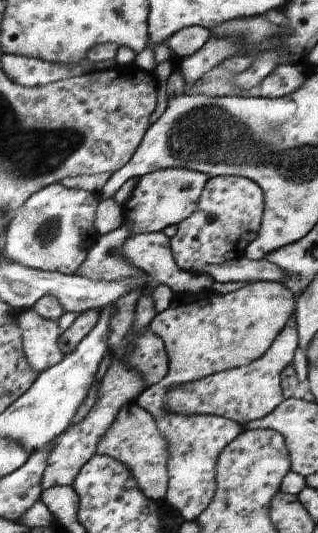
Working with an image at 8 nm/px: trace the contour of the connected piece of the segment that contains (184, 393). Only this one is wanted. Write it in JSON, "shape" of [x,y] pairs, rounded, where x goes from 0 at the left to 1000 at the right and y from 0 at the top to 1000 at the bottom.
{"shape":[[[925,582],[925,591],[912,591],[903,610],[887,615],[849,653],[818,672],[786,683],[547,726],[525,739],[525,767],[588,779],[679,779],[733,788],[761,801],[783,792],[830,784],[893,750],[884,737],[884,702],[903,685],[918,685],[937,640]]]}

